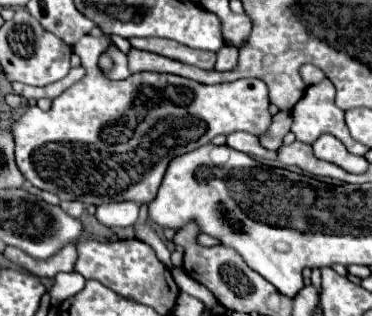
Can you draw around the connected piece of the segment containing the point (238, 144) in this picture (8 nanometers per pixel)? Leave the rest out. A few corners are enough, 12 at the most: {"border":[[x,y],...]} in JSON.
{"border":[[234,132],[226,144],[257,158],[276,159],[278,153],[260,146],[257,136]]}

